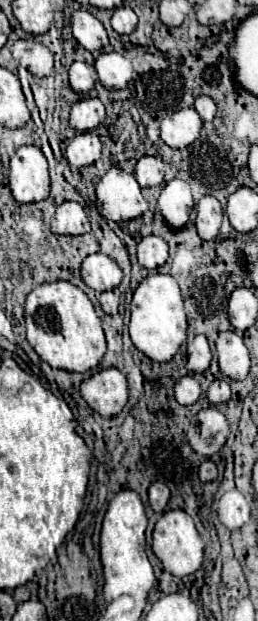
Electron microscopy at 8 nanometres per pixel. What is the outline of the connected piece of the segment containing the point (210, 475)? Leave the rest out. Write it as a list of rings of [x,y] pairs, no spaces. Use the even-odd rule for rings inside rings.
[[[204,459],[202,465],[200,465],[200,469],[198,469],[198,477],[200,477],[200,481],[204,481],[204,483],[214,481],[214,479],[216,479],[216,465],[214,465],[210,459]]]

